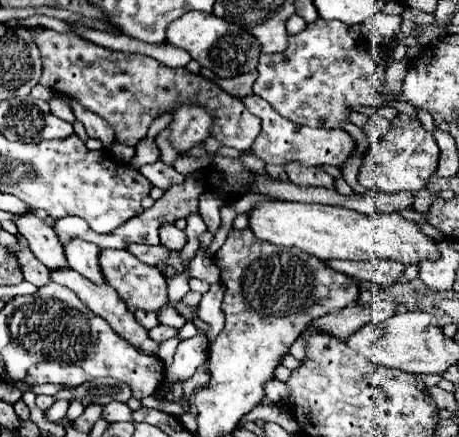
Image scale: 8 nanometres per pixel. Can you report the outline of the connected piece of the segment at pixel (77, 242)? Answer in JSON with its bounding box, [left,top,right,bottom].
[65,239,107,285]

